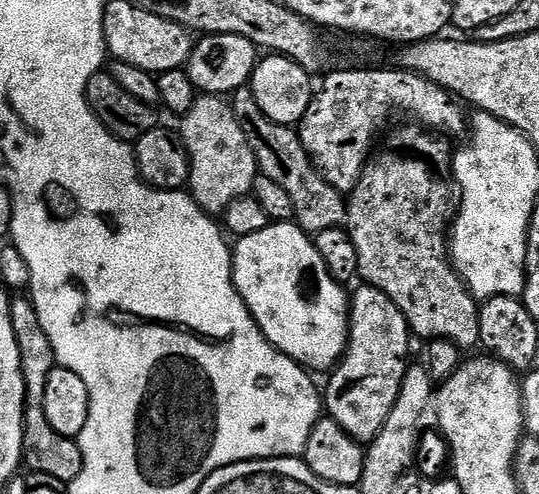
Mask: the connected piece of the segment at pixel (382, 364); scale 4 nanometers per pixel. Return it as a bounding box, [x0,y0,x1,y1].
[324,284,412,444]

